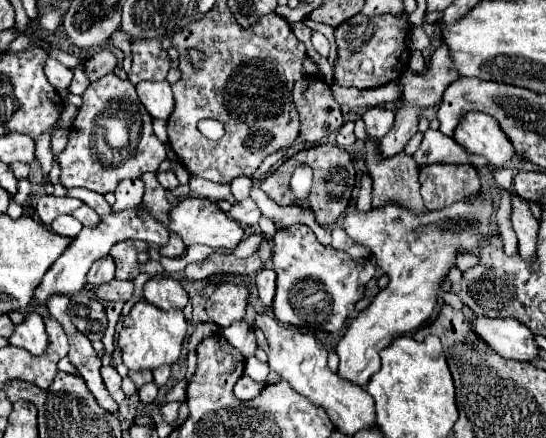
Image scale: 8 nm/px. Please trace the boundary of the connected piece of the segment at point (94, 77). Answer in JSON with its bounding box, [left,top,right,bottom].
[86,49,116,83]

